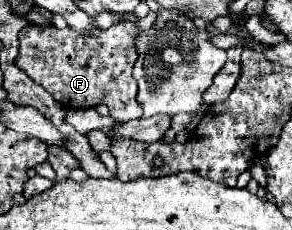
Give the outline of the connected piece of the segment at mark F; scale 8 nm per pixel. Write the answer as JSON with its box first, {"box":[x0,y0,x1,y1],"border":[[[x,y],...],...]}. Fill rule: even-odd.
{"box":[16,23,142,123],"border":[[[28,23],[20,31],[20,53],[16,57],[16,65],[30,79],[34,79],[34,83],[42,85],[56,101],[60,101],[60,105],[84,107],[84,109],[96,107],[96,105],[108,105],[110,117],[114,121],[126,123],[126,121],[142,117],[142,109],[136,103],[136,89],[138,87],[132,77],[132,67],[138,59],[136,47],[134,47],[134,35],[136,35],[134,23],[118,23],[118,25],[112,25],[108,31],[94,29],[94,31],[90,31],[90,35],[78,35],[76,31],[70,31],[70,27],[56,29],[54,25],[40,27],[40,25]]]}

